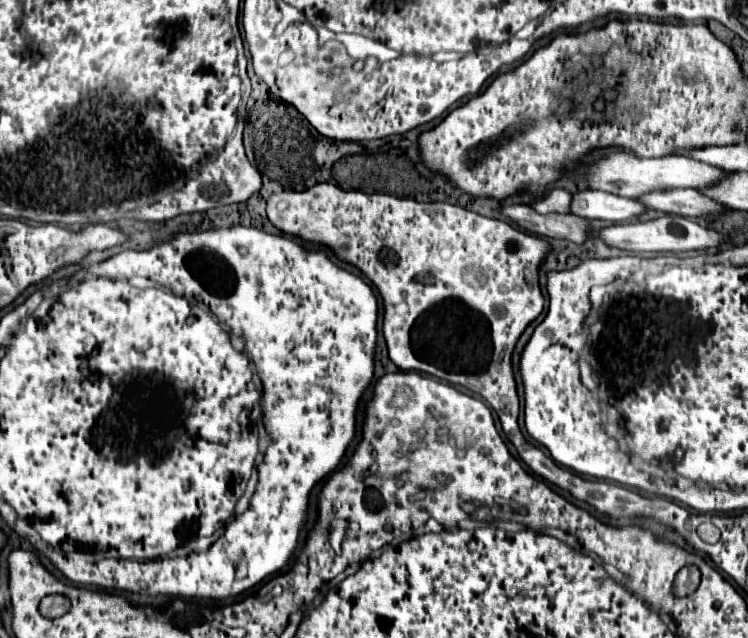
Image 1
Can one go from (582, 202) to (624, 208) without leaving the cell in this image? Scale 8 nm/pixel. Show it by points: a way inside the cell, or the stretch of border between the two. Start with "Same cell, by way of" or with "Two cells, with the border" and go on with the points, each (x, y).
Same cell, by way of (585, 211)

